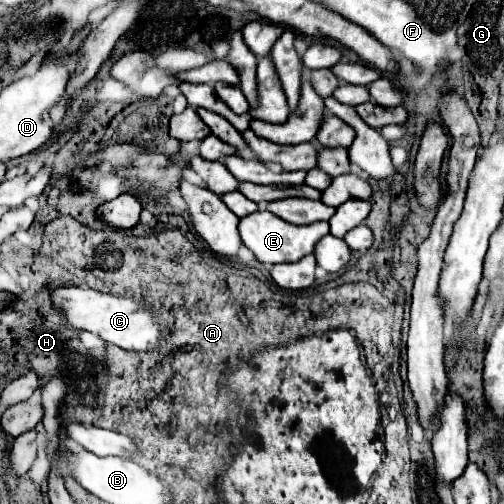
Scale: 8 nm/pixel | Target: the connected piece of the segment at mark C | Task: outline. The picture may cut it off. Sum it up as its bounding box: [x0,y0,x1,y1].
[50,286,160,352]

